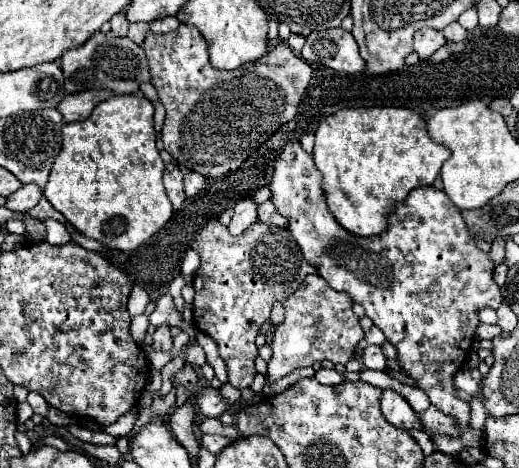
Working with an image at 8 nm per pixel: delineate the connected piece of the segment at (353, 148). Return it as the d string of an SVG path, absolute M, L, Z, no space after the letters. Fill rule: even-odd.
M340 108L338 112L326 116L318 130L314 142L314 162L322 172L322 188L328 198L328 208L346 230L358 236L374 236L384 232L386 214L392 204L404 200L408 192L416 186L430 186L440 172L444 160L450 152L444 144L432 140L426 130L424 118L410 108Z

